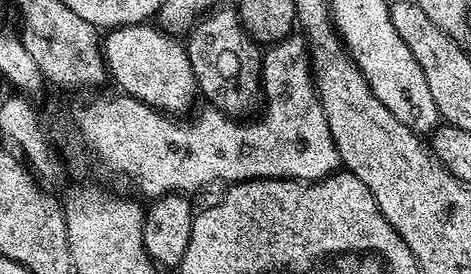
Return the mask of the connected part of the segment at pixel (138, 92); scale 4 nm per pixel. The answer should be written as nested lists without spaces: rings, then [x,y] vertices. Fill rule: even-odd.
[[[149,23],[121,25],[118,29],[108,30],[104,34],[100,47],[105,58],[105,72],[111,81],[113,79],[114,83],[121,88],[118,90],[124,96],[139,99],[143,103],[147,103],[147,107],[170,115],[185,115],[194,108],[195,102],[193,100],[198,100],[199,97],[195,72],[192,70],[186,46],[176,36]]]

